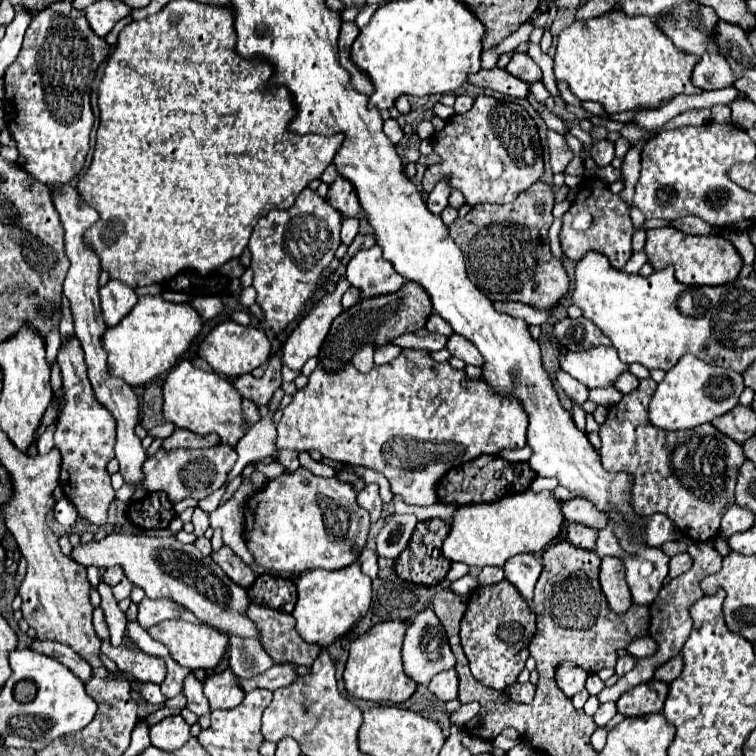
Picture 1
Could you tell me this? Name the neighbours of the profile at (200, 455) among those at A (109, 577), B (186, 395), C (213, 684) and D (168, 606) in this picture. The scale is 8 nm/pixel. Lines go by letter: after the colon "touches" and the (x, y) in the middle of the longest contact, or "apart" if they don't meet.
A: apart
B: touches (228, 444)
C: apart
D: apart

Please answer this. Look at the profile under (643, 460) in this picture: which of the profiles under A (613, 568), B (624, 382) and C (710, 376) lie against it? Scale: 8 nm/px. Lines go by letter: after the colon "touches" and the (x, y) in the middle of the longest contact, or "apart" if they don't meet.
A: apart
B: touches (633, 388)
C: touches (663, 428)

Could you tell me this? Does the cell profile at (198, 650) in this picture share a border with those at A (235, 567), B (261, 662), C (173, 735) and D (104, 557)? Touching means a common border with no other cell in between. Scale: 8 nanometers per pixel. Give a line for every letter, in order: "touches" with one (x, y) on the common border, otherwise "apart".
A: apart
B: touches (228, 644)
C: apart
D: touches (216, 628)

